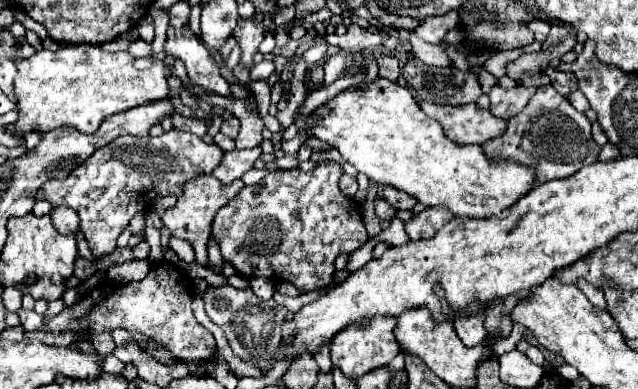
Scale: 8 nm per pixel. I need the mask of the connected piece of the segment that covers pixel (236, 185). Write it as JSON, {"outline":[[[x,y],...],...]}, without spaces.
{"outline":[[[213,176],[193,178],[191,182],[187,182],[187,186],[183,186],[183,194],[177,198],[177,204],[163,214],[163,226],[169,228],[169,232],[175,238],[187,240],[195,248],[195,256],[197,256],[197,262],[201,266],[207,266],[207,262],[209,262],[207,260],[207,240],[209,240],[209,234],[211,234],[213,216],[217,214],[217,210],[221,206],[225,206],[231,198],[235,198],[235,194],[239,194],[239,190],[243,186],[245,186],[243,180],[223,184],[223,182],[215,180]]]}

